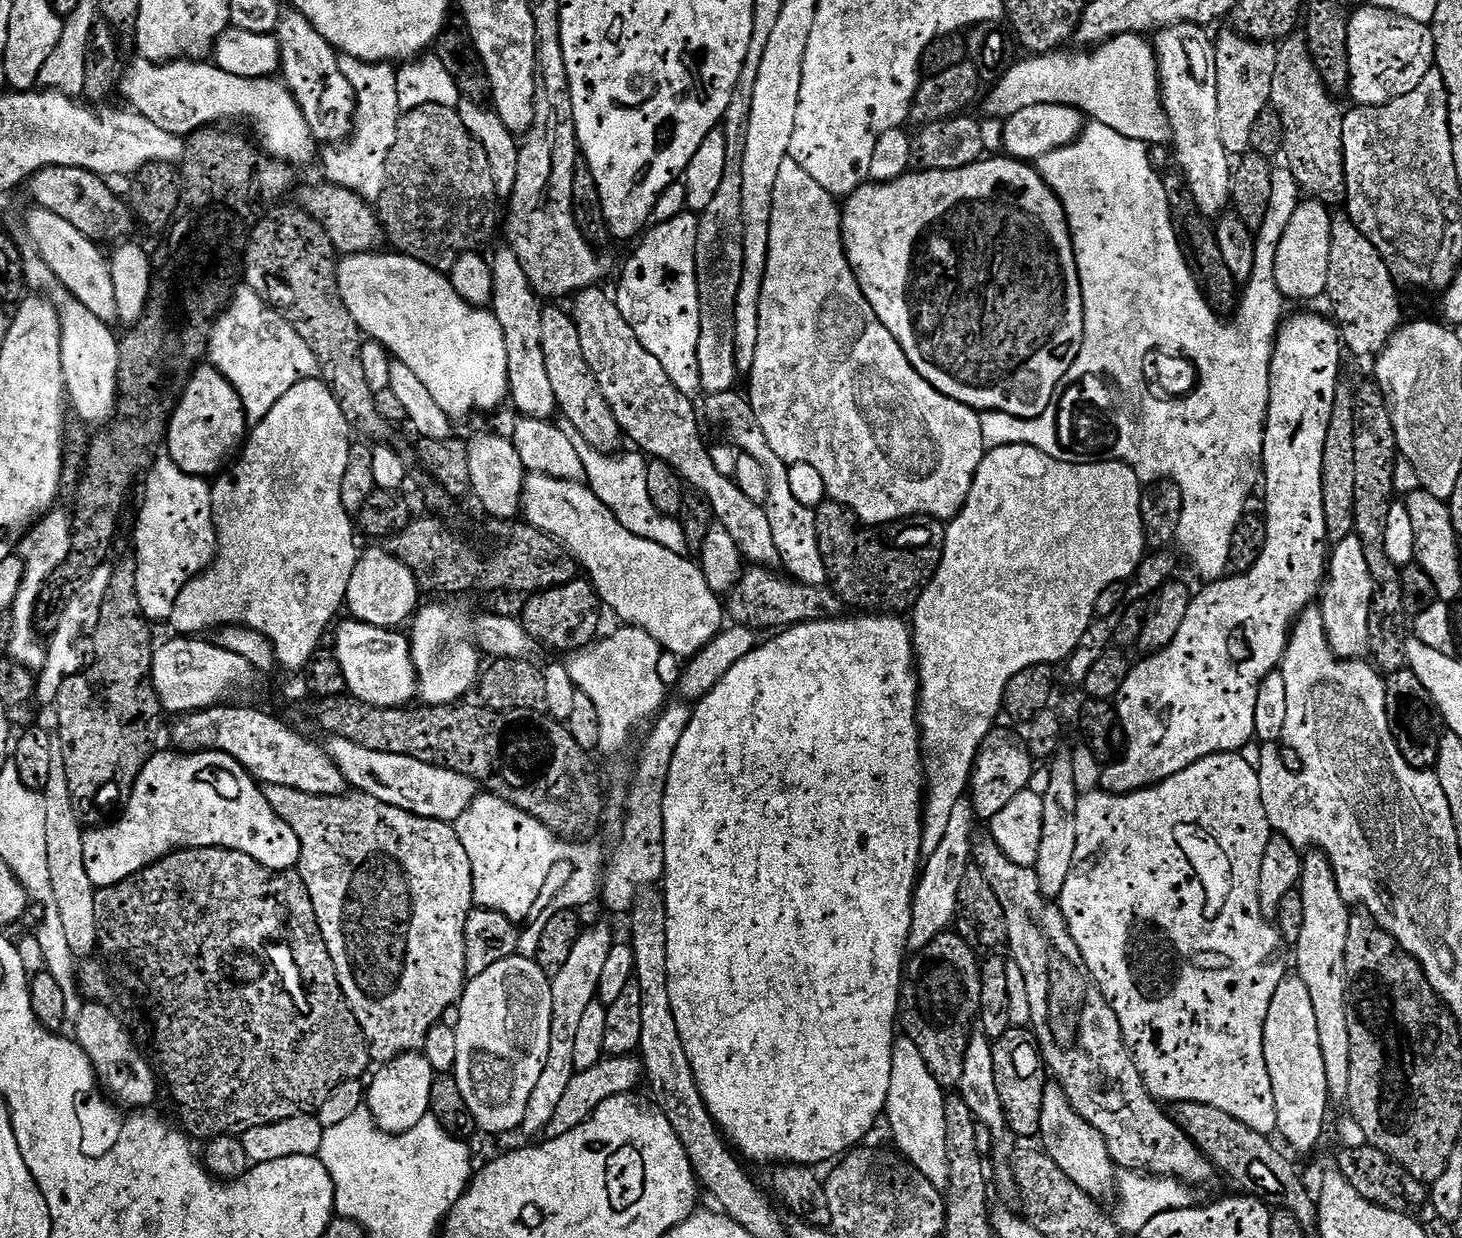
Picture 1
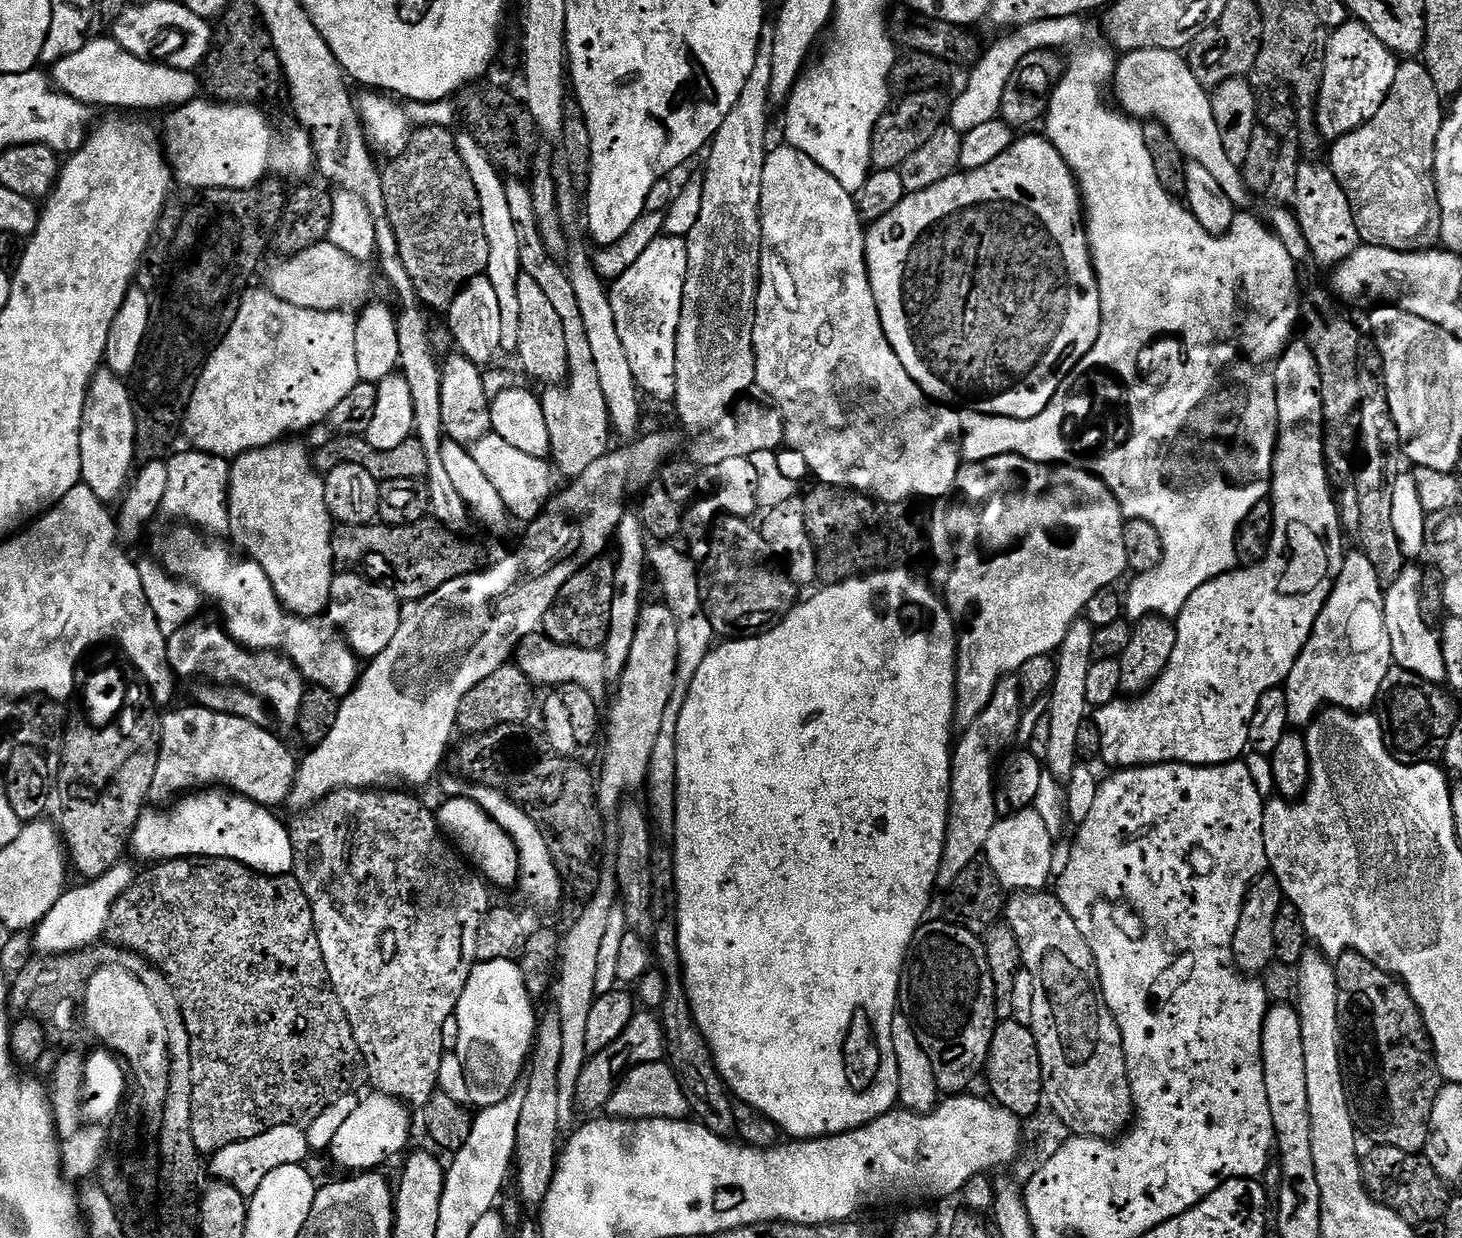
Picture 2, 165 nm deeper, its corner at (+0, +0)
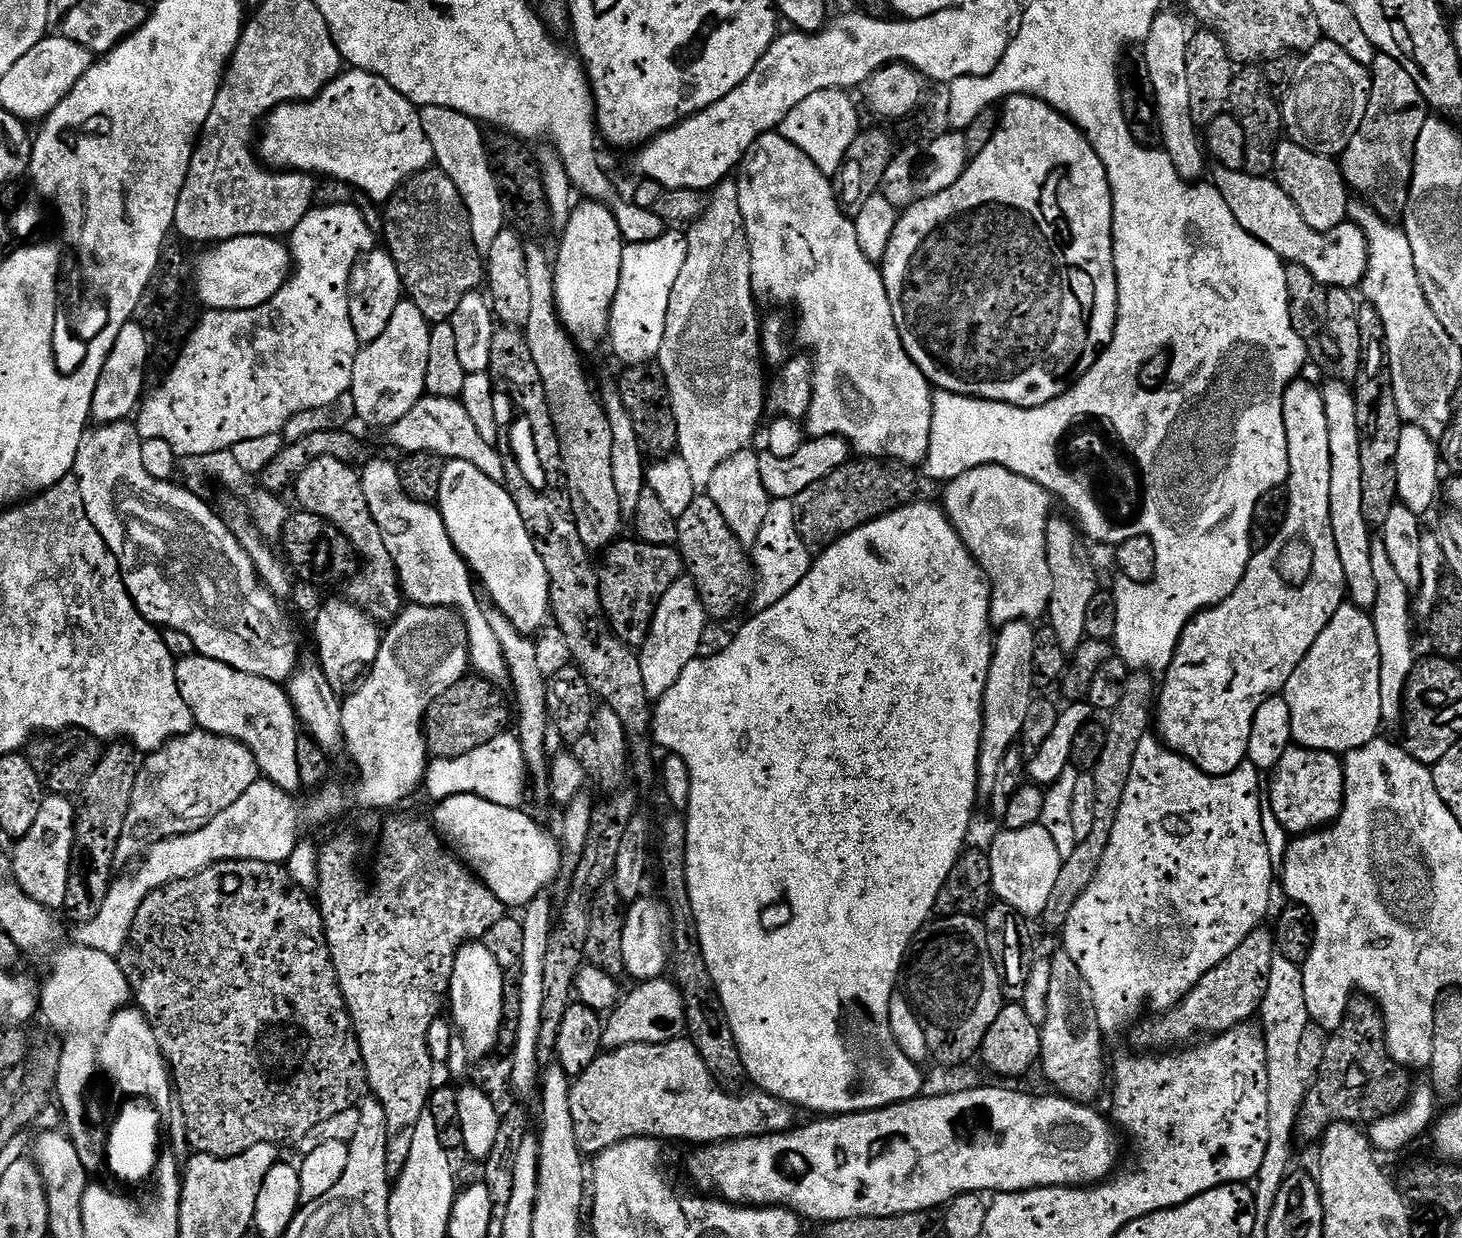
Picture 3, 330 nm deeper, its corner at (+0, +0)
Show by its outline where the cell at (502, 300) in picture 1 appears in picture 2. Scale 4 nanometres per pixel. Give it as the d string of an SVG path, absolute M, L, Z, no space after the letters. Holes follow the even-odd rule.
M464 130L456 136L456 149L478 190L478 202L482 214L482 226L486 230L486 242L490 246L487 277L490 286L498 294L498 310L502 310L502 348L506 353L515 353L518 338L518 292L516 286L520 276L520 259L518 258L518 230L514 230L514 217L510 215L510 198L505 177L496 168L479 142Z

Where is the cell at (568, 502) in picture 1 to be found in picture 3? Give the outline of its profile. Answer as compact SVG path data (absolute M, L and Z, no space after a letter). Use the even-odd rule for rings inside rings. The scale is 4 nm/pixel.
M424 395L414 406L414 410L406 414L406 418L394 422L387 429L386 436L392 439L394 447L401 448L401 453L432 452L448 460L465 460L470 462L470 466L478 466L478 470L482 470L486 478L503 481L505 457L500 456L496 444L486 442L486 438L478 434L478 426L470 422L470 414L466 414L459 399Z

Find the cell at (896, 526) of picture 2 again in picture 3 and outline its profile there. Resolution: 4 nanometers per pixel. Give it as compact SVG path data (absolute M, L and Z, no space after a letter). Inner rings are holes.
M849 459L838 470L826 474L826 478L814 482L814 486L806 486L792 501L794 522L802 542L811 550L829 548L835 540L841 540L866 522L913 503L917 499L916 472L915 467L897 460Z

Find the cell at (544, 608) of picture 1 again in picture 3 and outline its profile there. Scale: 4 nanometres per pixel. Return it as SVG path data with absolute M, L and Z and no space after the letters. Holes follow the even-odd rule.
M635 538L617 539L603 557L604 569L599 569L600 596L603 600L603 615L613 625L621 624L624 628L636 632L637 645L644 644L652 629L654 614L658 610L658 602L674 586L676 580L685 575L685 567L676 546L654 546L642 544Z

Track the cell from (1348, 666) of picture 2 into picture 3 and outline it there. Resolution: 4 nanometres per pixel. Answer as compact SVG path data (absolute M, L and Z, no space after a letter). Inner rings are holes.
M1345 602L1330 618L1326 630L1318 634L1314 646L1302 658L1302 662L1290 674L1283 690L1286 706L1290 706L1290 730L1297 745L1314 751L1328 751L1343 754L1366 746L1366 742L1381 735L1384 724L1382 716L1382 697L1379 685L1378 634L1374 634L1374 622L1365 609Z

